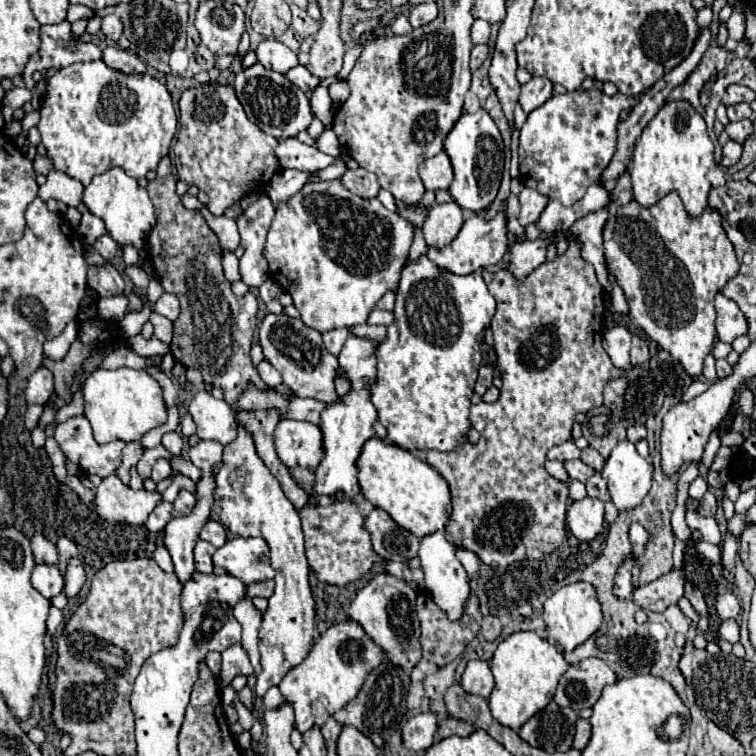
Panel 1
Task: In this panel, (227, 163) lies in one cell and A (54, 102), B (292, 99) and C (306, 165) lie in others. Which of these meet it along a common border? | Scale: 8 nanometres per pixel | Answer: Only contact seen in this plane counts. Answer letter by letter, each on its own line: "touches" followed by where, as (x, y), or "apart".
A: touches (175, 134)
B: touches (249, 118)
C: touches (276, 155)

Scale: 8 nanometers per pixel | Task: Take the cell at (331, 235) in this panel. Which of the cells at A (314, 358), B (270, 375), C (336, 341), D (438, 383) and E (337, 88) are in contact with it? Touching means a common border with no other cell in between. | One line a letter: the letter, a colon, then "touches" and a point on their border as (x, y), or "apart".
A: touches (307, 325)
B: apart
C: touches (335, 328)
D: touches (399, 275)
E: apart

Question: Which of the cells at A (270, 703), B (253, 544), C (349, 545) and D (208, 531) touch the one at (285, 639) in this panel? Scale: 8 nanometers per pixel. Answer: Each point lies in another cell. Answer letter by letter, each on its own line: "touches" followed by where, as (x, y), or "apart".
A: touches (267, 690)
B: touches (267, 545)
C: touches (304, 541)
D: touches (222, 524)

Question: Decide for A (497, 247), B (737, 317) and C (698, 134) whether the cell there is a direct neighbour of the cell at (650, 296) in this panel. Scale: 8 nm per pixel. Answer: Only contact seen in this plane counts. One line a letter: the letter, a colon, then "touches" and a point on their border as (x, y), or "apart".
A: apart
B: touches (716, 315)
C: touches (681, 201)

